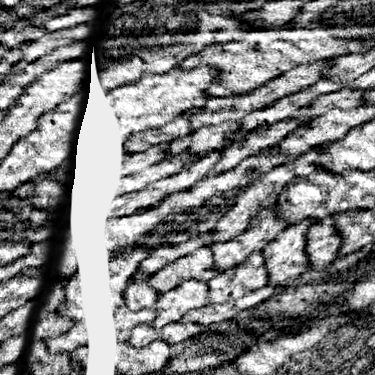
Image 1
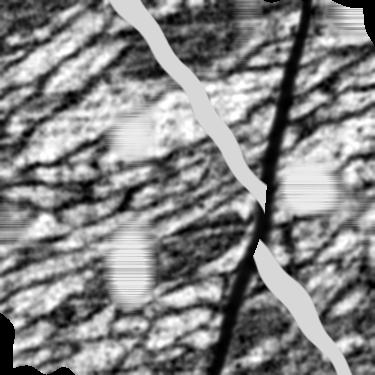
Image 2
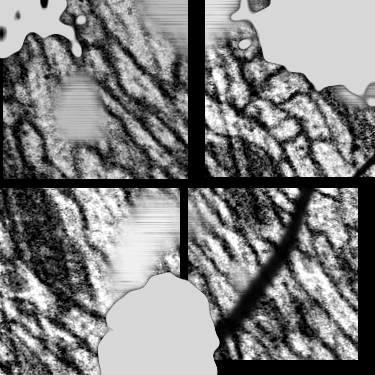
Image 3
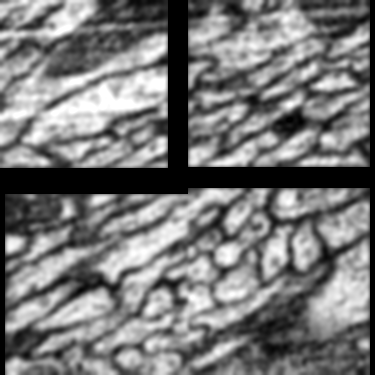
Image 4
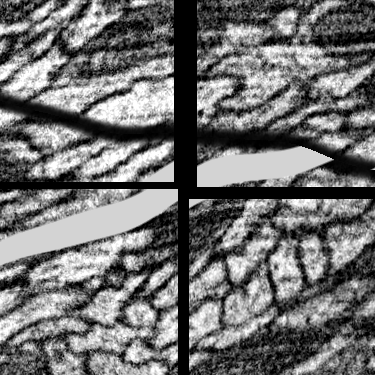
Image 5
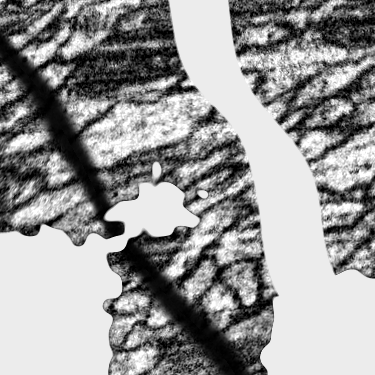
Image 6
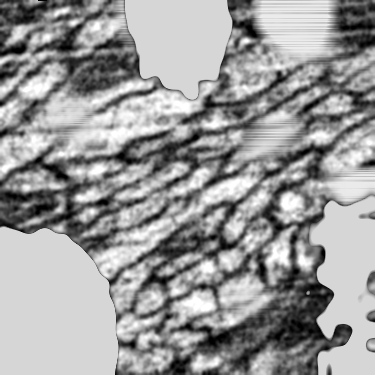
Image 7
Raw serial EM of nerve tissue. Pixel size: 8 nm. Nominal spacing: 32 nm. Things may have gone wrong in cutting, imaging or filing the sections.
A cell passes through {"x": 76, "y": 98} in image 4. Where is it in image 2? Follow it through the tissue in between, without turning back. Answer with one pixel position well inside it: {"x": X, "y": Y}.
{"x": 181, "y": 119}

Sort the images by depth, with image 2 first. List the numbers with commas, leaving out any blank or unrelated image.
2, 6, 3, 5, 1, 7, 4

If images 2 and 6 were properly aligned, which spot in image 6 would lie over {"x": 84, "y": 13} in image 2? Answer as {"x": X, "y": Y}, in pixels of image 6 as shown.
{"x": 57, "y": 22}

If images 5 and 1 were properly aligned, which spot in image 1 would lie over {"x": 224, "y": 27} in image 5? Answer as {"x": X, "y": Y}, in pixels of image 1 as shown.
{"x": 203, "y": 18}

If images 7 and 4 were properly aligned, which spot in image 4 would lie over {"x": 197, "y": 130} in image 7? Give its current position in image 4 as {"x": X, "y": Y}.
{"x": 192, "y": 109}

